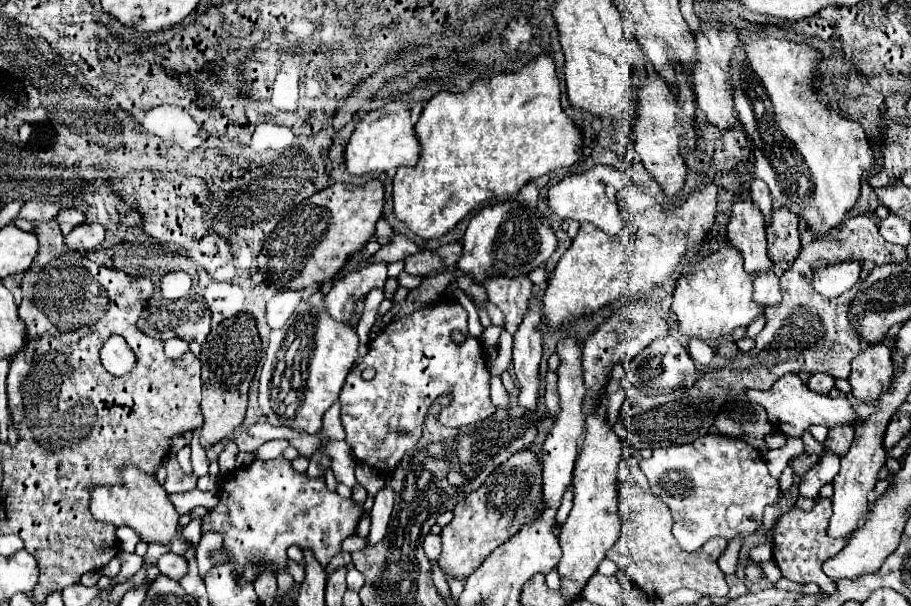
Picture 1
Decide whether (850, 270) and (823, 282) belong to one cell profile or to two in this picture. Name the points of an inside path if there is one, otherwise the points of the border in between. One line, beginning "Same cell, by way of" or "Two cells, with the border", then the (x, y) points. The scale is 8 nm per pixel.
Same cell, by way of (837, 282)

